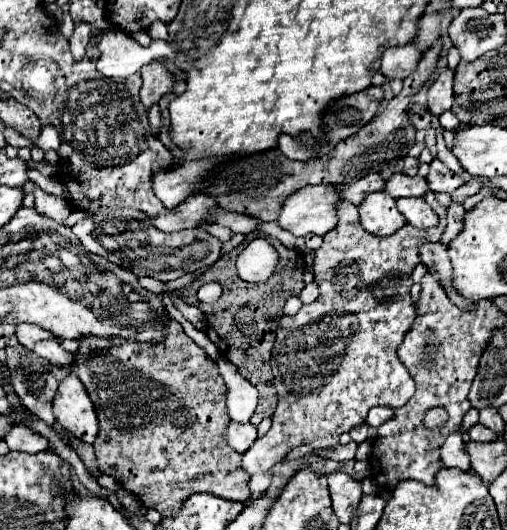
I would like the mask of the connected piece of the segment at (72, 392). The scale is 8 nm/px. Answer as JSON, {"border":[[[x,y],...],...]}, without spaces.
{"border":[[[68,373],[54,397],[54,415],[58,423],[86,443],[94,443],[98,435],[98,417],[82,381]]]}

